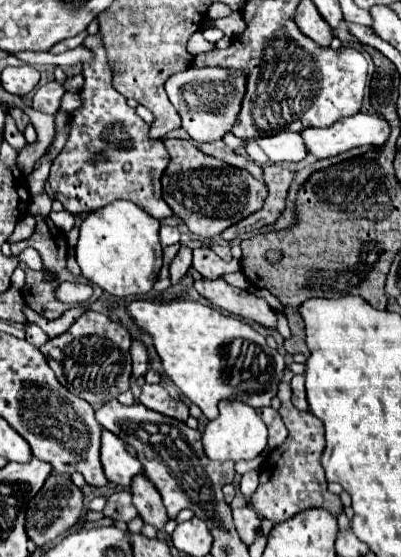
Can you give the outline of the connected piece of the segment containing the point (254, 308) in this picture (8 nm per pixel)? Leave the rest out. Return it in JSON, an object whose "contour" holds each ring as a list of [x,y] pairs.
{"contour":[[[200,277],[194,281],[194,287],[212,305],[226,309],[232,315],[240,315],[244,319],[250,319],[250,321],[262,323],[270,329],[276,329],[276,315],[274,315],[272,307],[264,299],[256,297],[254,293],[228,285],[224,281],[224,277],[218,277],[218,279]]]}

